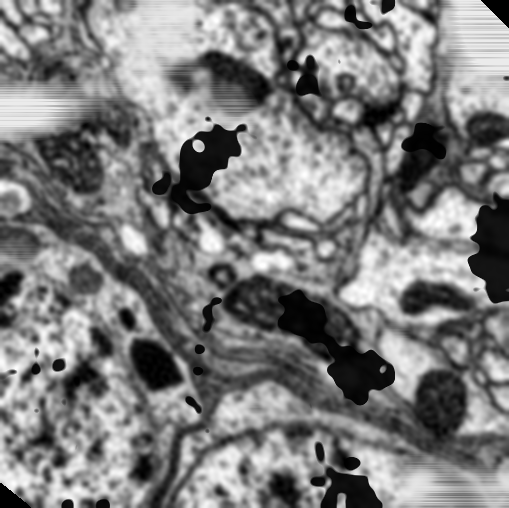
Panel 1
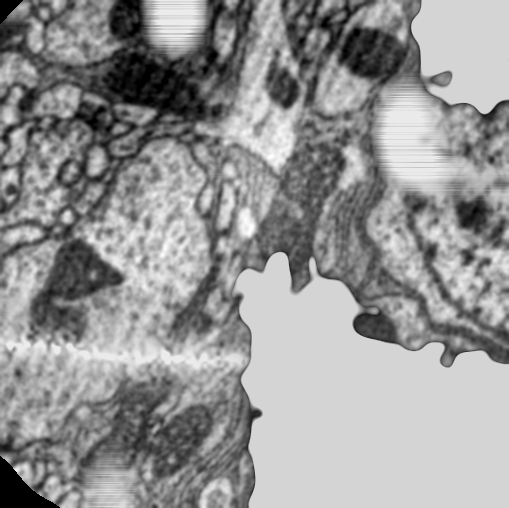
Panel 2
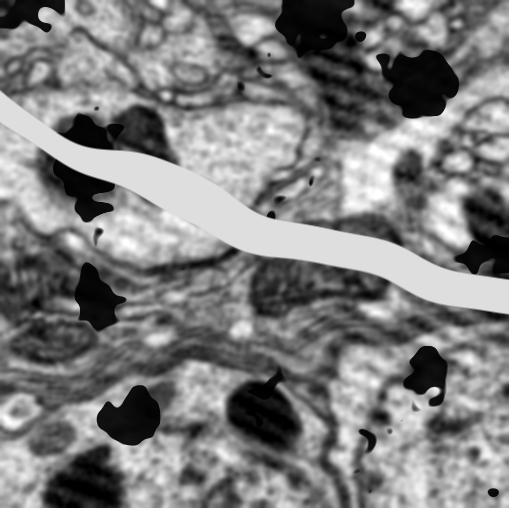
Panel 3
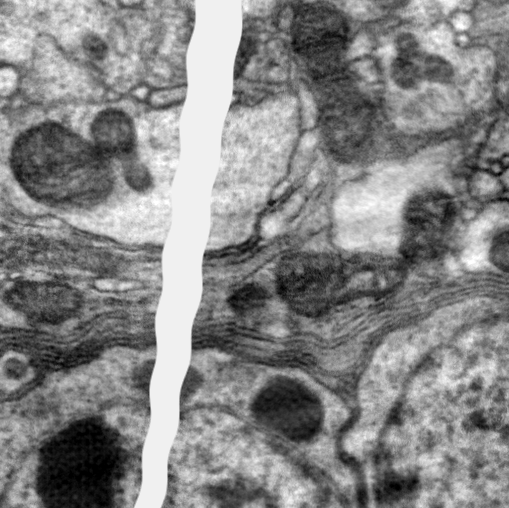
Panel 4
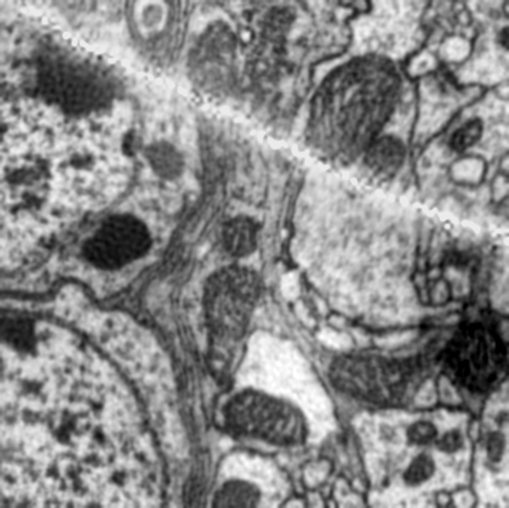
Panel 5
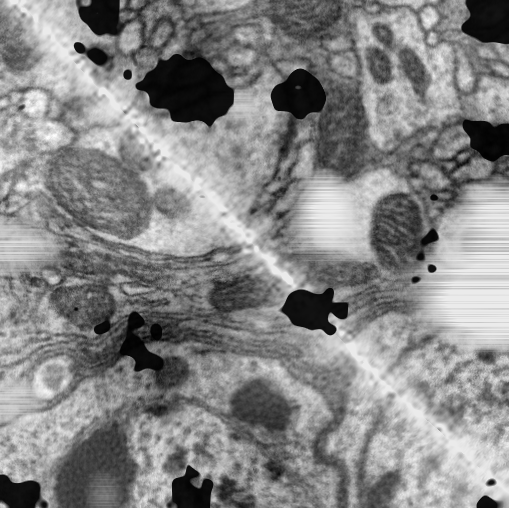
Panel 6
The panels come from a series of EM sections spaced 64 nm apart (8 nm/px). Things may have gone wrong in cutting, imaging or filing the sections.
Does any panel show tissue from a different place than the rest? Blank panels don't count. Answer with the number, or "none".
none

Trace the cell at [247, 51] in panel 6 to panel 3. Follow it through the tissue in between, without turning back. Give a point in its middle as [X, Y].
[290, 76]

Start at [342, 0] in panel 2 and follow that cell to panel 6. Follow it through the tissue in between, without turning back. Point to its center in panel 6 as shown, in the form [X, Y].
[480, 168]

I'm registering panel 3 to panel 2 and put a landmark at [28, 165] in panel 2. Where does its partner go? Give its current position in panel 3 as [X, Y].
[174, 42]

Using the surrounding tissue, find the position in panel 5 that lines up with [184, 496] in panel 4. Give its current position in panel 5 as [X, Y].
[40, 138]

